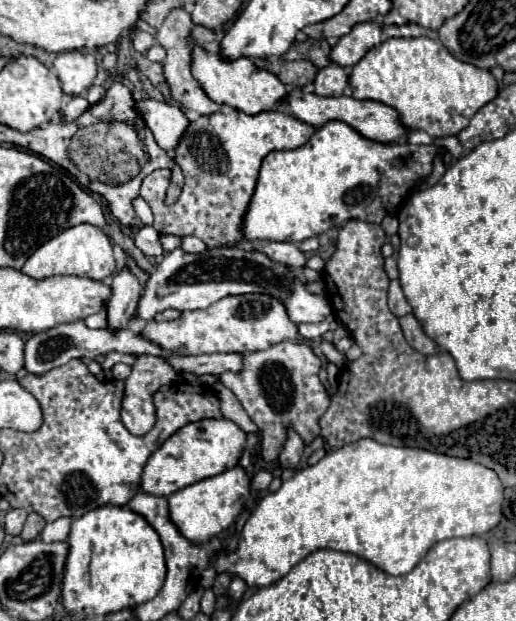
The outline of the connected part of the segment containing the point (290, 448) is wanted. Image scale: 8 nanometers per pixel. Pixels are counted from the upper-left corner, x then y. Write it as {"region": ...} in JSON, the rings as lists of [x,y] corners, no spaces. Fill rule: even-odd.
{"region":[[[287,428],[287,440],[283,444],[283,450],[279,454],[279,462],[283,468],[295,468],[299,464],[299,458],[303,454],[303,440],[301,436],[293,430],[293,428]]]}

